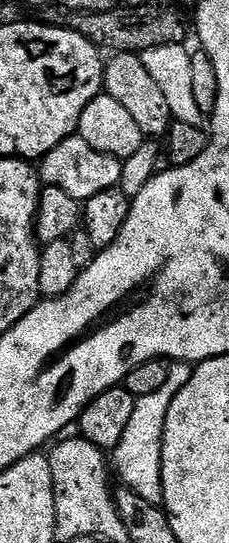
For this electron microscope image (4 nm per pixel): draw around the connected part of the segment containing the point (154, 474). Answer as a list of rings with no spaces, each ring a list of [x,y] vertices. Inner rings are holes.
[[[173,362],[167,372],[167,381],[163,388],[137,399],[135,413],[123,431],[123,440],[111,452],[111,462],[121,473],[120,485],[126,490],[143,496],[153,506],[161,506],[165,501],[163,496],[163,432],[167,424],[167,408],[171,408],[171,400],[187,388],[187,380],[191,380],[194,367],[188,362]]]

